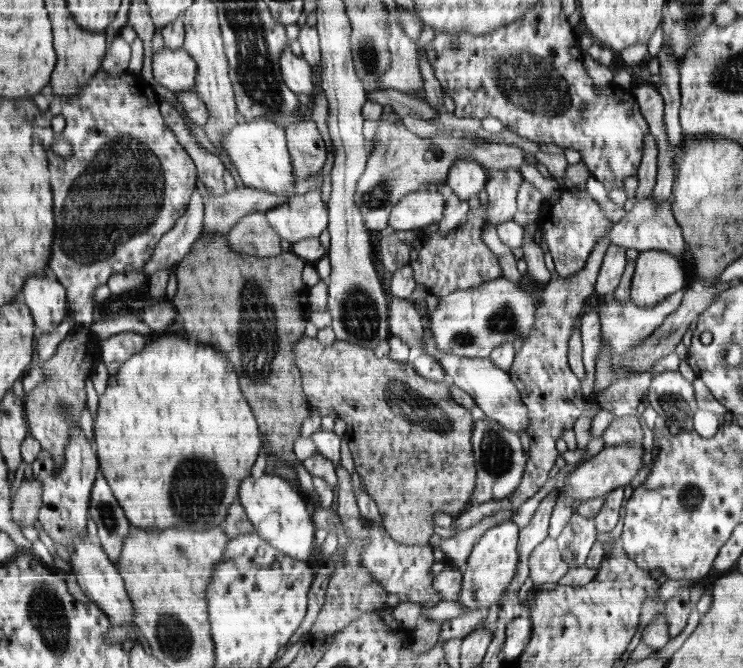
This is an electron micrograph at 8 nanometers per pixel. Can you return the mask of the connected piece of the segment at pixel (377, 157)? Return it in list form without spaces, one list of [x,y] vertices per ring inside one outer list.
[[[395,102],[382,105],[382,116],[376,128],[376,148],[369,155],[367,168],[362,173],[362,178],[356,184],[356,203],[360,207],[362,217],[366,218],[367,228],[373,232],[380,232],[389,227],[392,209],[400,202],[400,199],[410,192],[431,189],[430,184],[440,184],[448,178],[452,166],[459,159],[469,159],[490,171],[502,171],[508,168],[519,169],[524,161],[524,150],[514,144],[506,146],[506,164],[494,162],[498,160],[498,144],[475,144],[468,138],[456,138],[451,134],[438,133],[433,138],[419,138],[410,132],[404,125],[403,119],[398,117],[397,122],[384,120],[384,114],[395,113]]]

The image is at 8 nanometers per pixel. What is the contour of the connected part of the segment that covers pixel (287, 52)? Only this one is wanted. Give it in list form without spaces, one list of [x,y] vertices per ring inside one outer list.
[[[289,44],[284,46],[283,54],[280,56],[282,64],[283,80],[285,84],[296,95],[305,94],[311,97],[314,92],[314,82],[312,82],[312,65],[308,64],[303,57],[296,56]]]

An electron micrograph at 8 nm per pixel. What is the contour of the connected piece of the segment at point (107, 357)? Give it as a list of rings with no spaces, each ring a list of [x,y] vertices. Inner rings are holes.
[[[121,332],[100,340],[97,348],[100,349],[101,362],[105,365],[111,362],[122,364],[129,360],[132,354],[144,350],[147,340],[146,336],[134,332]]]

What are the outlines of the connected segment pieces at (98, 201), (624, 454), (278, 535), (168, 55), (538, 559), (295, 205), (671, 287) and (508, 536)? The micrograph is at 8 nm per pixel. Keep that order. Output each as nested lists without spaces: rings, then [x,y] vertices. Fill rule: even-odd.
[[[100,70],[96,72],[96,75],[88,82],[78,97],[68,99],[67,97],[58,97],[53,94],[53,96],[50,96],[50,108],[48,108],[47,112],[44,112],[44,116],[40,116],[39,124],[42,128],[42,131],[40,131],[40,140],[44,146],[54,143],[56,138],[62,138],[71,147],[71,156],[67,156],[67,158],[65,156],[56,156],[56,154],[52,154],[48,158],[48,164],[52,164],[52,188],[56,188],[56,222],[60,224],[60,228],[58,228],[58,240],[54,244],[50,268],[54,271],[54,274],[58,274],[57,280],[66,289],[67,314],[74,318],[75,328],[78,328],[78,325],[90,327],[95,319],[95,308],[97,306],[97,302],[94,300],[96,287],[101,284],[106,284],[112,275],[142,271],[144,269],[144,264],[150,260],[150,256],[152,256],[154,246],[158,244],[158,240],[162,238],[164,233],[169,232],[174,227],[174,222],[176,222],[176,218],[180,214],[185,214],[186,208],[184,206],[188,206],[190,194],[195,189],[198,174],[197,168],[192,158],[186,153],[186,150],[177,142],[174,132],[170,131],[170,128],[164,123],[160,106],[158,106],[158,98],[156,98],[156,92],[152,90],[152,86],[146,84],[146,82],[142,82],[142,80],[136,80],[132,84],[132,90],[130,90],[130,76],[126,73],[112,76],[104,70]],[[56,116],[62,116],[66,121],[66,127],[60,133],[52,131],[51,122]]]
[[[628,442],[616,447],[604,447],[598,454],[578,465],[570,472],[568,480],[560,487],[558,498],[564,498],[564,504],[570,508],[572,504],[582,504],[592,498],[604,497],[607,492],[630,484],[636,473],[642,468],[644,445],[642,442]]]
[[[265,474],[260,478],[248,476],[239,488],[239,503],[244,507],[258,536],[293,560],[308,562],[314,554],[314,524],[306,502],[296,494],[290,482],[280,476]]]
[[[164,47],[153,53],[152,72],[156,82],[174,94],[194,92],[198,76],[197,64],[183,47],[179,49]]]
[[[549,536],[530,552],[528,564],[529,577],[535,585],[559,583],[569,570],[558,550],[557,539]]]
[[[316,187],[266,211],[265,216],[281,240],[295,243],[306,238],[319,238],[328,229],[328,208],[322,199],[322,189]]]
[[[642,251],[635,262],[630,298],[637,306],[649,307],[658,304],[668,295],[690,285],[682,262],[666,251]]]
[[[508,520],[490,527],[474,544],[468,556],[462,588],[457,597],[457,602],[466,607],[469,612],[476,609],[488,610],[491,606],[498,606],[518,571],[521,557],[519,550],[516,550],[516,542],[518,542],[518,526],[512,520]]]

